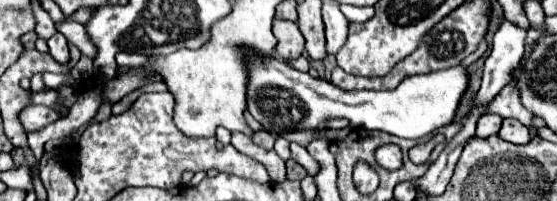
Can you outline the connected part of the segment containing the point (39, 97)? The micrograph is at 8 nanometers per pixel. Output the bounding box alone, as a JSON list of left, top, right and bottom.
[33,90,67,116]

